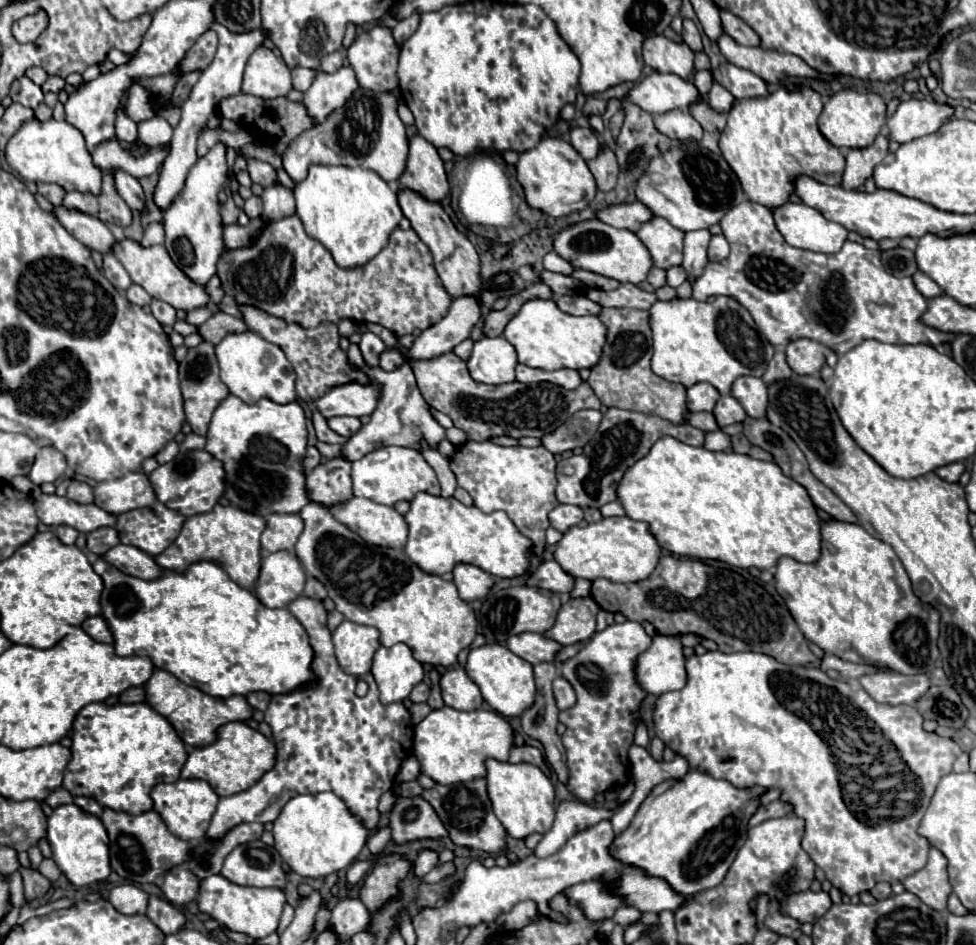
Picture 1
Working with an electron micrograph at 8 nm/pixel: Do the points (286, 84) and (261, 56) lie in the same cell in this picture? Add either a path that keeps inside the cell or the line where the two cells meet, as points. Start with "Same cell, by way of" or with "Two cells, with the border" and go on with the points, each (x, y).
Same cell, by way of (283, 83)

